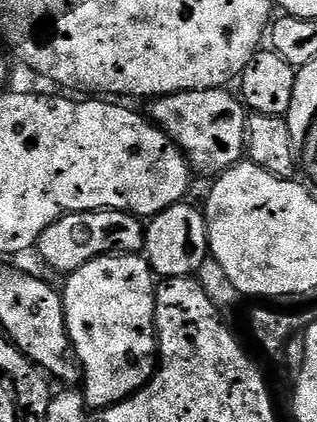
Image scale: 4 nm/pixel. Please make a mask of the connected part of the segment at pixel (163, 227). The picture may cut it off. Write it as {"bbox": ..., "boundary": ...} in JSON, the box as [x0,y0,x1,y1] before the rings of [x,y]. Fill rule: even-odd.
{"bbox":[144,201,210,281],"boundary":[[[183,201],[174,207],[164,209],[145,224],[144,257],[149,261],[150,269],[155,276],[166,281],[197,276],[199,274],[197,271],[205,265],[206,259],[208,263],[210,242],[205,214],[199,208],[197,211],[188,204],[189,202]]]}

